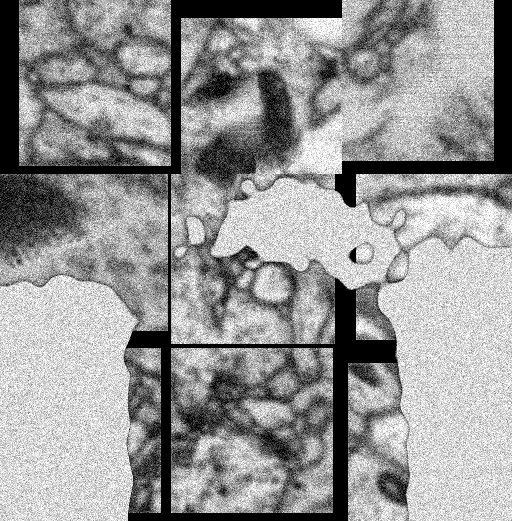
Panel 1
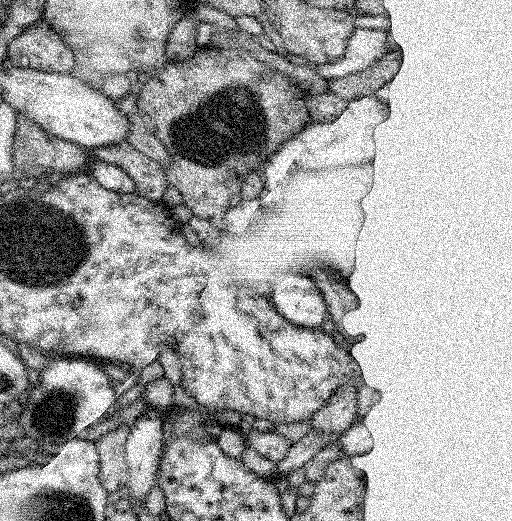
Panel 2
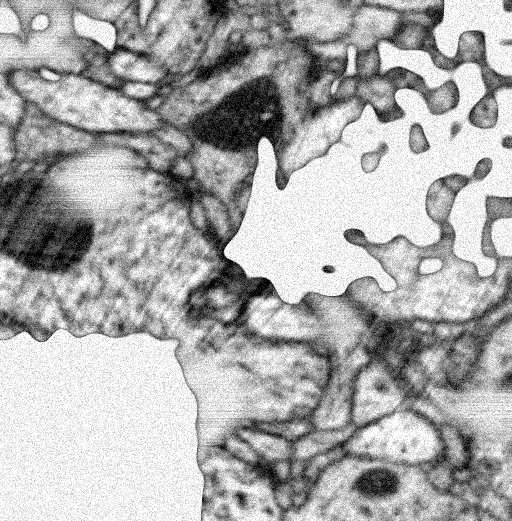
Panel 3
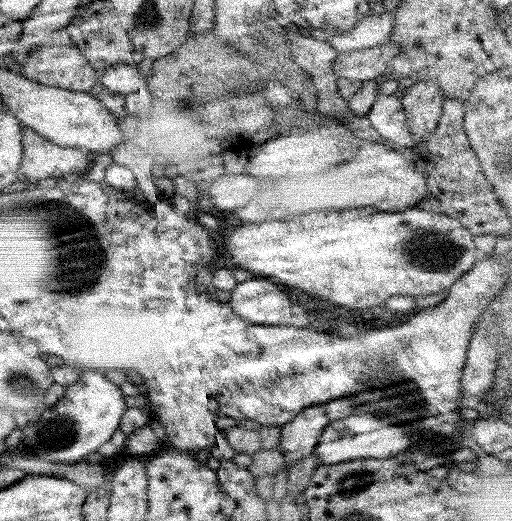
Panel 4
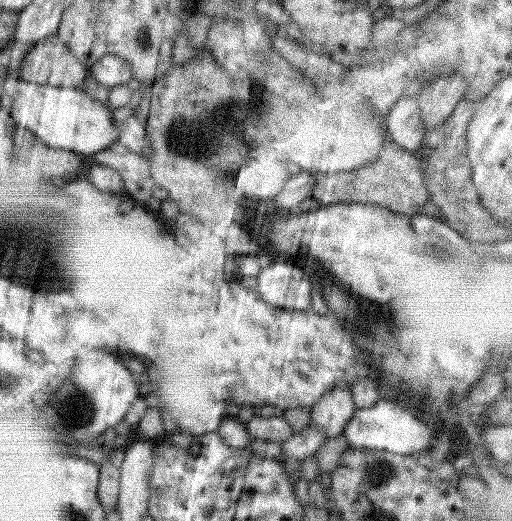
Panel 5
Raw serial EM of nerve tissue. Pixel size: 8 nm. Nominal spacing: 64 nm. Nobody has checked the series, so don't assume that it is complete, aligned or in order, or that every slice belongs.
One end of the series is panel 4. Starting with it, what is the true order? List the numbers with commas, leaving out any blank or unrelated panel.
4, 5, 2, 3, 1

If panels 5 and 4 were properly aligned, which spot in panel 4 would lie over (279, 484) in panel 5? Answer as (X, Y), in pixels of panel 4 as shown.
(255, 494)

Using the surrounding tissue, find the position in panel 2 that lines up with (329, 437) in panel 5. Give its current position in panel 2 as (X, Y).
(317, 454)

